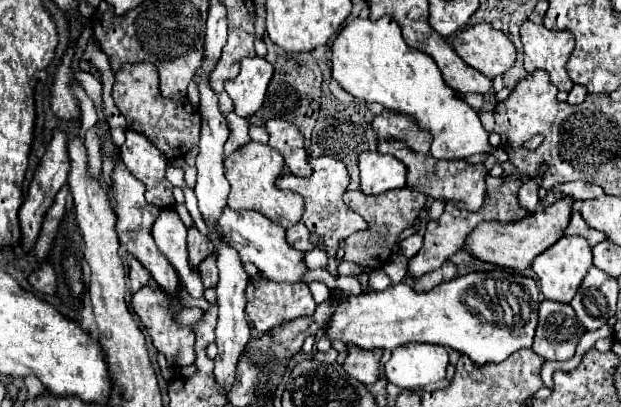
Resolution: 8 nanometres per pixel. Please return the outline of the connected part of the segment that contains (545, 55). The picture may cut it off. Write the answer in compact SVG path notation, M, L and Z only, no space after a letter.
M526 20L520 28L524 46L524 68L534 72L538 68L550 74L552 84L558 90L572 90L572 82L566 72L566 62L574 50L574 36L570 32L552 32L542 24Z

